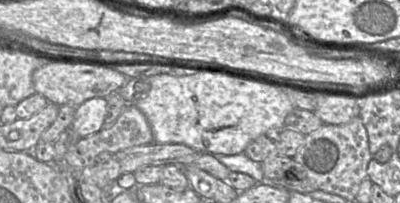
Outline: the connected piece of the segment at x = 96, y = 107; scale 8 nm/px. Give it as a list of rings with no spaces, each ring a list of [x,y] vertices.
[[[91,98],[75,109],[71,127],[83,138],[100,131],[107,113],[106,98]]]

